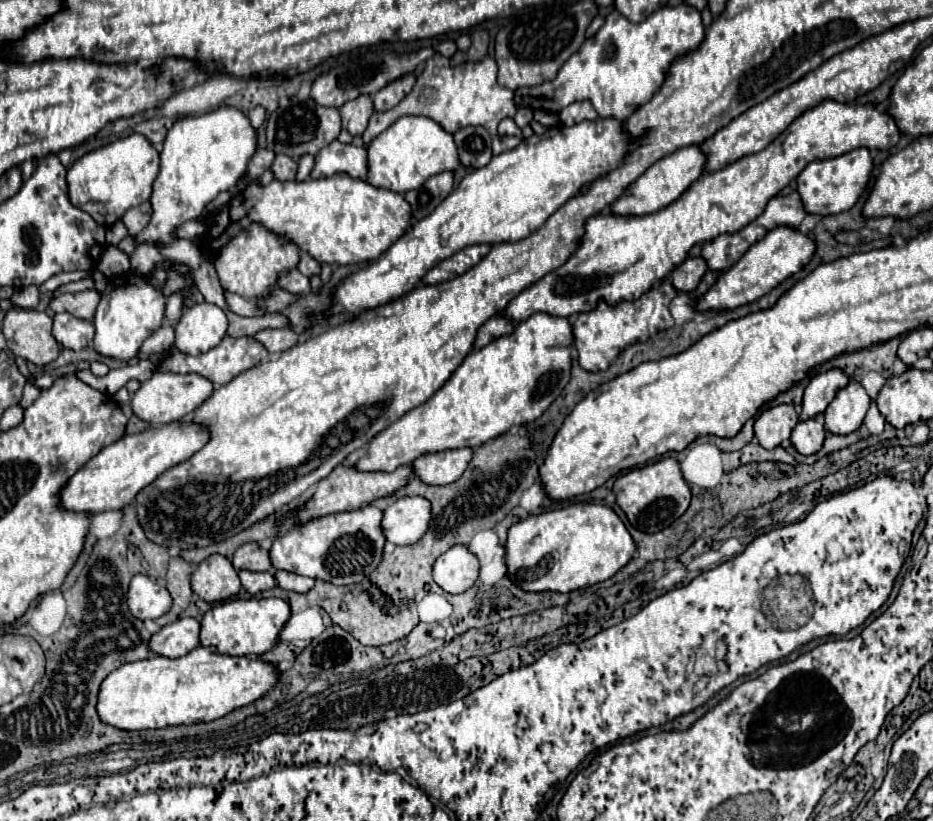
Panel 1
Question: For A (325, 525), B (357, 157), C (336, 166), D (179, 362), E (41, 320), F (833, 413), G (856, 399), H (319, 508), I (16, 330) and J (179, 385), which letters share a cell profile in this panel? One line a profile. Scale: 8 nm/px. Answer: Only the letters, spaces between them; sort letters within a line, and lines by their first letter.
A
B C
D
E I
F G
H
J

